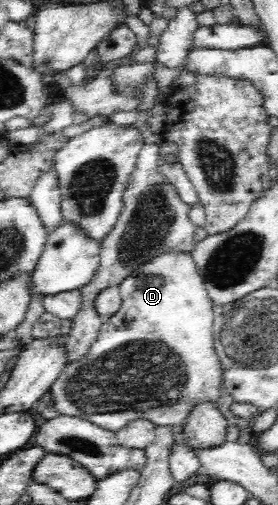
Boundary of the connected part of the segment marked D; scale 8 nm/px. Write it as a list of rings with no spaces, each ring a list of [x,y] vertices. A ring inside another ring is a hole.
[[[163,248],[158,254],[154,254],[151,258],[148,258],[146,262],[140,262],[116,286],[121,294],[121,307],[113,317],[103,321],[100,334],[93,348],[90,349],[89,356],[84,361],[80,361],[80,364],[73,364],[72,366],[65,365],[58,379],[51,384],[51,392],[55,396],[55,407],[58,408],[59,414],[68,414],[83,418],[93,422],[96,426],[104,430],[117,433],[127,422],[130,422],[130,419],[137,419],[138,417],[146,418],[146,420],[153,422],[156,427],[168,426],[168,424],[172,426],[180,425],[184,422],[186,414],[190,412],[191,406],[194,406],[195,399],[200,394],[217,403],[222,388],[220,386],[222,385],[223,371],[218,360],[218,355],[216,355],[214,350],[214,311],[212,311],[212,304],[210,304],[210,299],[208,299],[206,294],[204,277],[199,273],[191,251],[178,250],[177,248]]]

